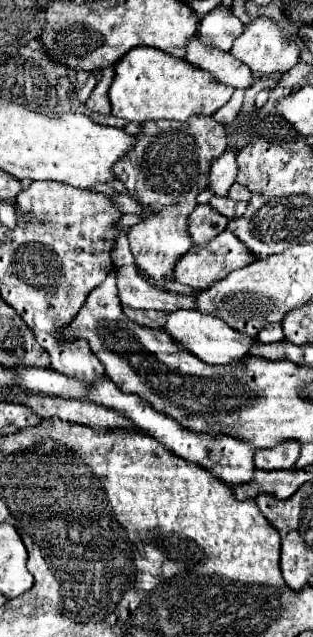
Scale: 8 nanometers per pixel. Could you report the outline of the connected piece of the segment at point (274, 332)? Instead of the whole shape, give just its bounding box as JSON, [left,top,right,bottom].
[257,323,285,343]

